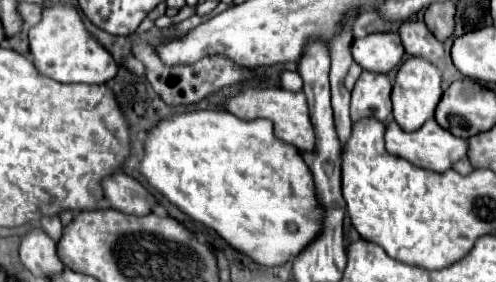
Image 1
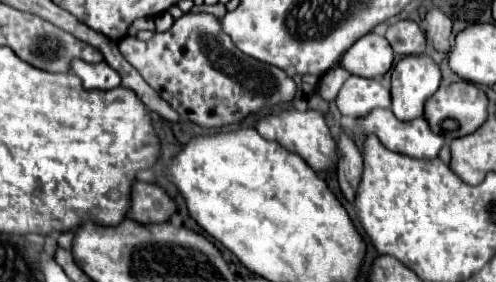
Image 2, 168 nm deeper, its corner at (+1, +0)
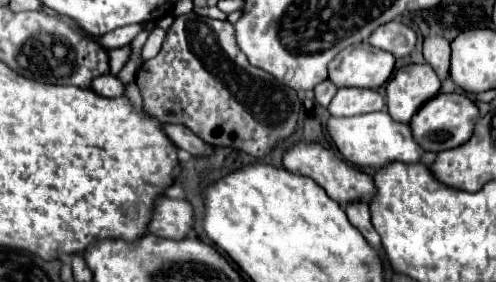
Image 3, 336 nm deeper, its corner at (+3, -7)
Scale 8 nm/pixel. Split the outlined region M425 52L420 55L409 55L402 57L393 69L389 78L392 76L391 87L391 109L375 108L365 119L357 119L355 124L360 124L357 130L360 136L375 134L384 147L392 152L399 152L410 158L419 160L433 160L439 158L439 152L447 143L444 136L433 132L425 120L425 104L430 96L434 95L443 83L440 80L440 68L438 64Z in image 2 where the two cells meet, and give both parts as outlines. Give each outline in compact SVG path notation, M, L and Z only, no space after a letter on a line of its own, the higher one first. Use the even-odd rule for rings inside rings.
M429 54L402 57L390 71L391 110L398 120L411 122L423 118L427 100L443 83L440 68Z
M375 108L369 115L365 116L365 119L357 119L355 124L360 124L360 128L357 130L360 132L360 136L366 134L375 134L384 147L392 152L399 152L410 158L419 160L433 160L439 158L439 152L442 147L447 143L447 139L444 136L433 132L428 125L428 121L423 118L417 118L411 120L411 122L403 122L398 120L397 116L394 116L391 109Z

